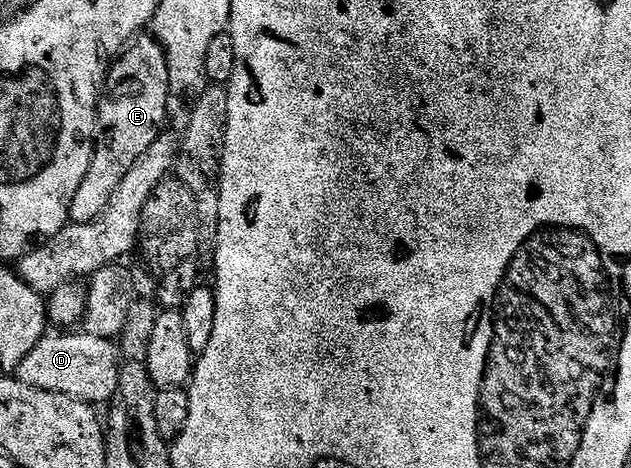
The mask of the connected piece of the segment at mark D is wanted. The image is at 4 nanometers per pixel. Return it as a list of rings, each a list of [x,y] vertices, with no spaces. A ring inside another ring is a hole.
[[[79,330],[64,331],[67,332],[64,336],[44,335],[35,350],[20,362],[18,379],[34,388],[67,393],[88,402],[114,401],[119,394],[125,365],[120,345],[106,336],[93,336],[86,330],[75,331]]]

